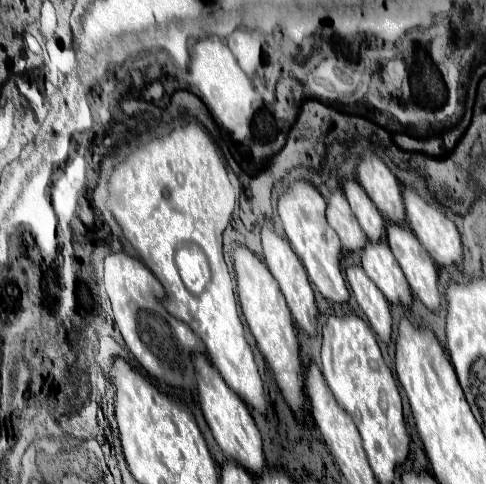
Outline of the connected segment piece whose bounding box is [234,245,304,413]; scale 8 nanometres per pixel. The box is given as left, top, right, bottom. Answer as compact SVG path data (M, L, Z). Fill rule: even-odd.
M238 245L234 247L234 271L236 271L236 289L238 299L242 305L244 319L256 337L258 349L266 357L270 369L274 371L276 383L286 399L286 403L292 407L294 413L298 413L304 405L302 399L302 375L300 375L300 355L298 355L298 337L296 327L292 321L292 315L288 311L288 303L280 291L280 285L264 265L260 257L256 257L248 247Z

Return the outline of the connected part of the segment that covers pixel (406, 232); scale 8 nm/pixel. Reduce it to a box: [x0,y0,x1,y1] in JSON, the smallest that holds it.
[386,221,440,311]

